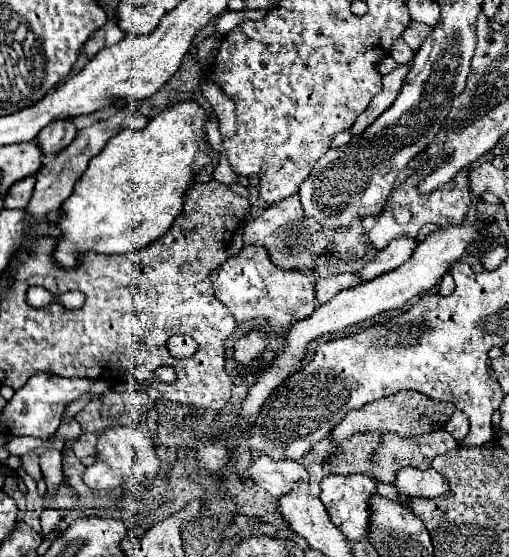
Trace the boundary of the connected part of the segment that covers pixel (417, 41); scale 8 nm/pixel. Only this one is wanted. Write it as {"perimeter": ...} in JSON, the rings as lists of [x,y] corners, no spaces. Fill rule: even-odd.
{"perimeter":[[[411,21],[409,27],[403,31],[403,39],[407,41],[407,45],[409,45],[413,51],[417,51],[429,33],[431,33],[431,27],[429,27],[429,25]]]}

